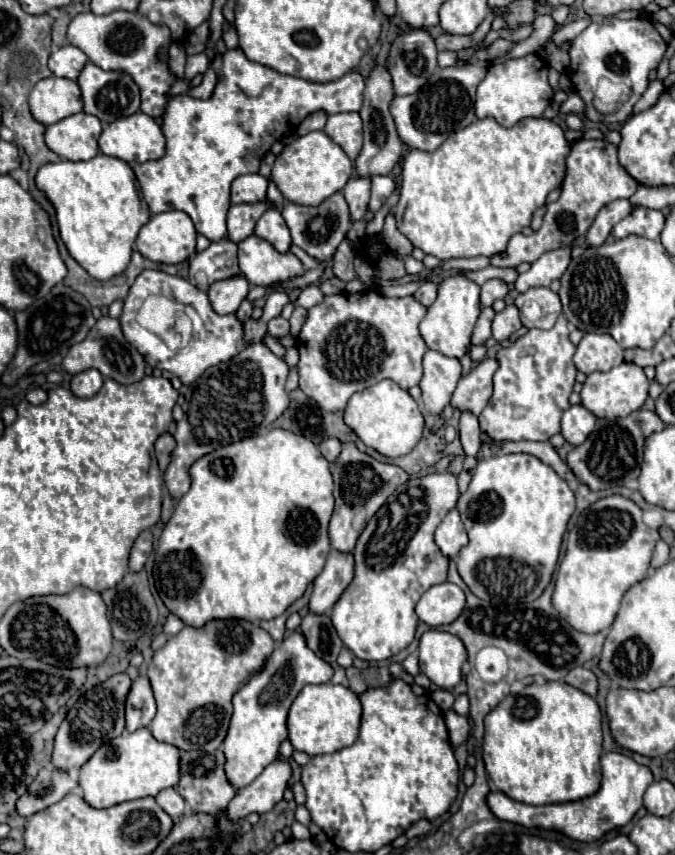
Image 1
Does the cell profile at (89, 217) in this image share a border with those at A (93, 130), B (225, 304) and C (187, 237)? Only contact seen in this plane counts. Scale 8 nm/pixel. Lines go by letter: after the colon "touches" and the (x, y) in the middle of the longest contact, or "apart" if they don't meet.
A: touches (80, 160)
B: apart
C: touches (140, 230)

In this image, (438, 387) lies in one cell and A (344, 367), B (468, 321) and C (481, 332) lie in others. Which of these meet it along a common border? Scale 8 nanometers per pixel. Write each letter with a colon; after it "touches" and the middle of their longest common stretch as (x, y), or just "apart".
A: touches (421, 367)
B: touches (443, 353)
C: apart

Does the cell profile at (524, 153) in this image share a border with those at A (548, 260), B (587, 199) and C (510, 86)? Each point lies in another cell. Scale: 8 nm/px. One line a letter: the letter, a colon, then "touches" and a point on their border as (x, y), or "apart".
A: apart
B: touches (565, 165)
C: touches (511, 125)

